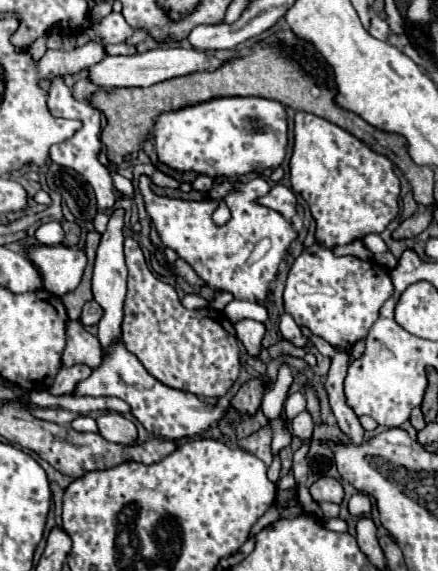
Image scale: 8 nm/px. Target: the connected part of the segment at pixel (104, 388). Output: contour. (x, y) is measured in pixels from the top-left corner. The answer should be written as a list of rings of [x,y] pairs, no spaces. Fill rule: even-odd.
[[[121,342],[113,344],[107,350],[103,364],[97,370],[93,370],[93,374],[87,380],[77,384],[75,394],[79,394],[79,396],[117,396],[131,406],[131,414],[145,426],[145,430],[149,434],[159,436],[163,440],[171,440],[171,442],[179,442],[181,438],[191,438],[191,436],[203,434],[229,414],[229,408],[209,404],[191,392],[165,386],[163,382],[153,378],[149,372],[145,372],[143,364],[131,352],[127,352]]]

